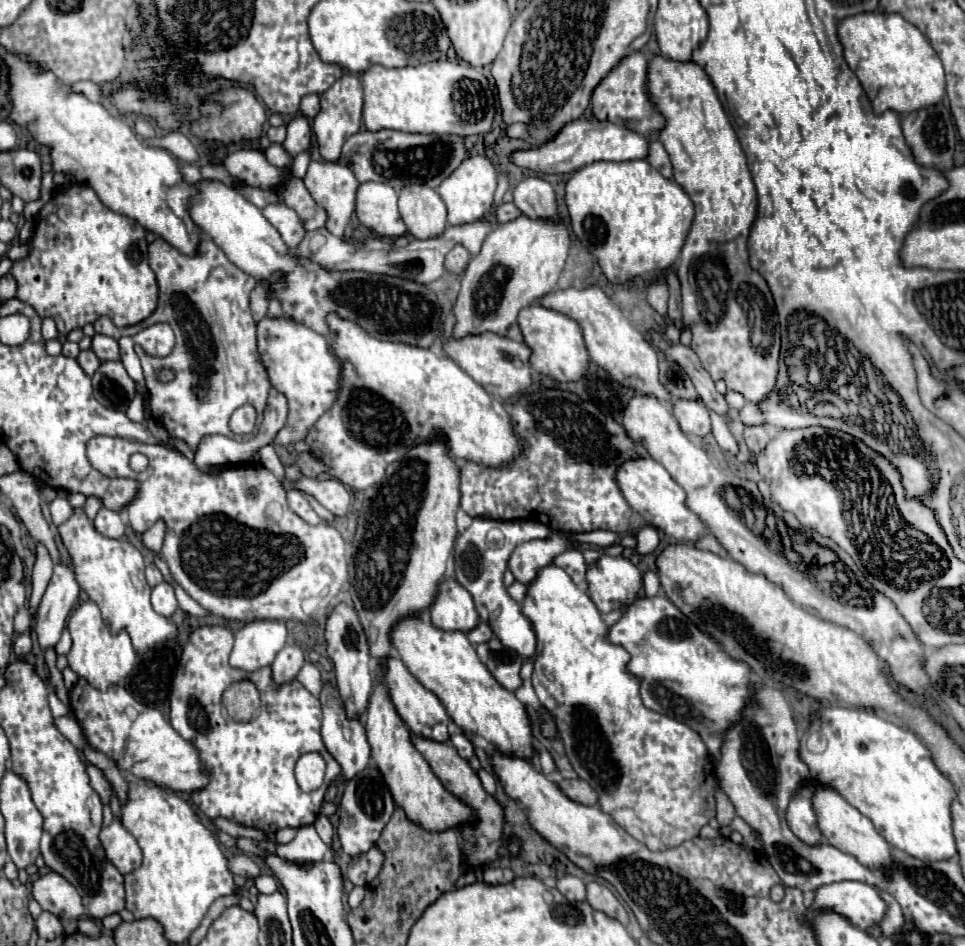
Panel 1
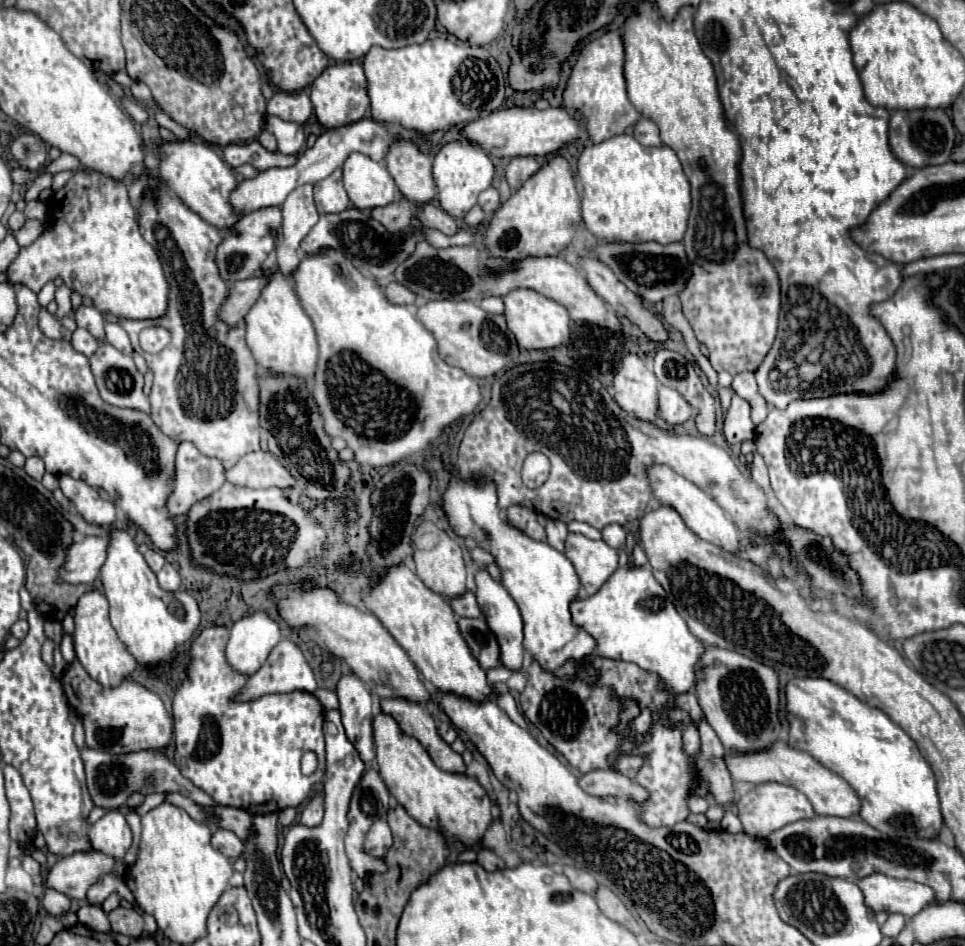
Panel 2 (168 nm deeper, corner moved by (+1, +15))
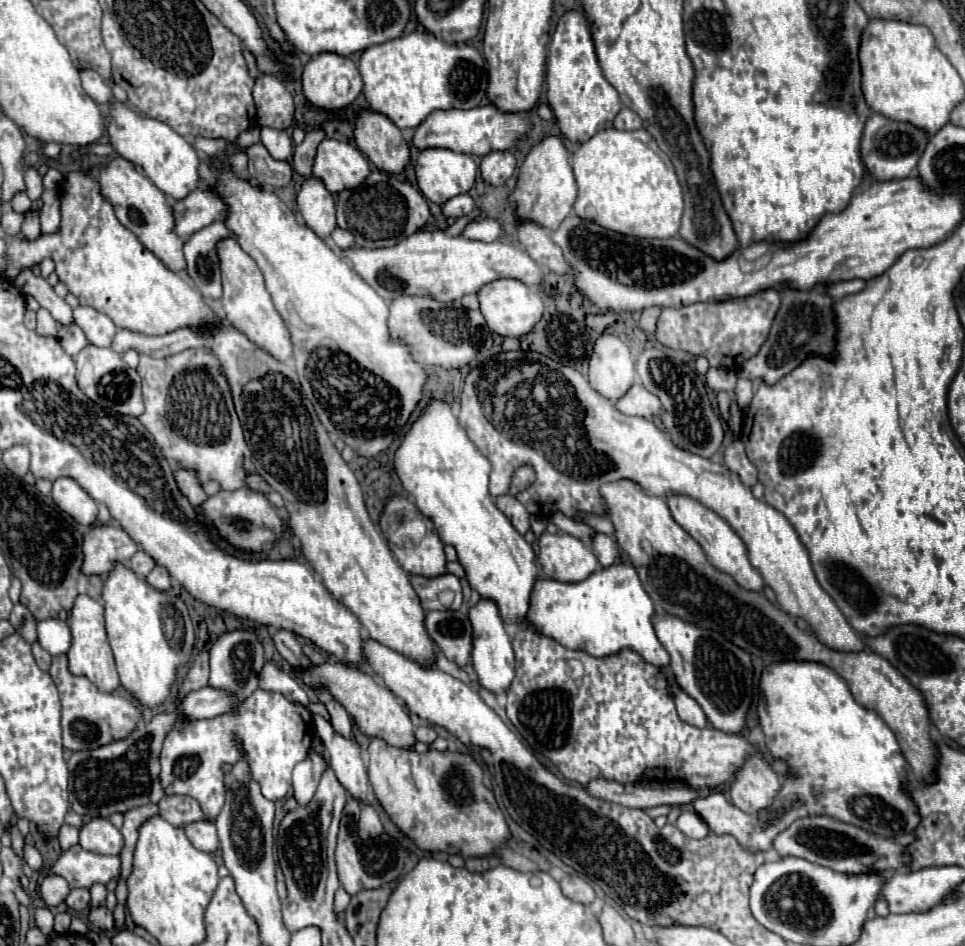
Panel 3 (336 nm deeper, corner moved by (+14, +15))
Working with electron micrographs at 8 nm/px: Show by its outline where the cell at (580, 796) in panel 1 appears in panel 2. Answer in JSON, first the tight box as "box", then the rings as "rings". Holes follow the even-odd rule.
{"box":[579,769,647,801],"rings":[[[593,769],[579,777],[579,787],[595,797],[629,797],[635,801],[645,801],[647,791],[629,777],[613,769]]]}

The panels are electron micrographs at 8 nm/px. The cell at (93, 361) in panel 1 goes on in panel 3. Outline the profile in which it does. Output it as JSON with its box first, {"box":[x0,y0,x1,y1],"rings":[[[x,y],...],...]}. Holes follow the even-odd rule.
{"box":[58,325,88,355],"rings":[[[66,325],[58,331],[58,337],[60,345],[64,347],[64,351],[68,355],[76,355],[80,349],[84,349],[88,345],[88,339],[84,335],[84,331],[78,327],[78,325]]]}

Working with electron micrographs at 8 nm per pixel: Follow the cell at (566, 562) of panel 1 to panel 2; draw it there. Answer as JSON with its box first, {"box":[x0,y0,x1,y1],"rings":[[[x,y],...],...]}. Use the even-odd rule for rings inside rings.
{"box":[545,519,567,551],"rings":[[[549,519],[547,521],[547,525],[545,525],[545,529],[547,529],[547,543],[551,545],[551,547],[555,547],[557,551],[565,551],[565,539],[567,539],[567,525],[565,523],[561,523],[561,521],[553,521],[553,519]]]}

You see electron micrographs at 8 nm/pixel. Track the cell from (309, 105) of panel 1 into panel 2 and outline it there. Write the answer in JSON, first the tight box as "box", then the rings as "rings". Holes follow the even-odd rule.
{"box":[267,91,311,123],"rings":[[[299,91],[295,95],[289,93],[275,93],[271,101],[267,103],[267,115],[277,115],[283,121],[295,121],[305,123],[311,116],[311,101],[305,91]]]}

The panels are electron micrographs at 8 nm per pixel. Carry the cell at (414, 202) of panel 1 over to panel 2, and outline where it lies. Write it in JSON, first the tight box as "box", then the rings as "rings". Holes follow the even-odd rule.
{"box":[387,141,437,205],"rings":[[[399,141],[399,145],[391,147],[387,153],[387,169],[399,189],[399,193],[417,205],[425,205],[435,199],[437,185],[433,181],[431,157],[419,153],[411,141]]]}

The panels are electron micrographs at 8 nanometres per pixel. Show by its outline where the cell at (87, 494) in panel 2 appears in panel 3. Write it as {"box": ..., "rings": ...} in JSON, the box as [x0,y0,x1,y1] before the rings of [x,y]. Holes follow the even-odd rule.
{"box":[52,477,98,525],"rings":[[[60,477],[52,487],[54,503],[82,525],[92,525],[98,517],[96,501],[70,477]]]}

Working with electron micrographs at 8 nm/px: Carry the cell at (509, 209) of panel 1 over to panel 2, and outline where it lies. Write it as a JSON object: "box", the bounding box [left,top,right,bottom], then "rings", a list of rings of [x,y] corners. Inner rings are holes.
{"box":[479,187,501,213],"rings":[[[495,187],[485,189],[485,191],[479,195],[479,205],[483,207],[483,211],[485,211],[485,213],[493,213],[493,211],[497,211],[497,207],[501,205],[499,191],[497,191]]]}

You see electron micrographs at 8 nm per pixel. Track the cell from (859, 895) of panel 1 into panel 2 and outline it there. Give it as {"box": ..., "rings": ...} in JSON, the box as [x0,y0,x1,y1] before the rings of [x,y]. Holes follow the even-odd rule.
{"box":[857,873,933,919],"rings":[[[883,873],[867,875],[859,879],[857,885],[865,897],[865,905],[873,913],[901,913],[909,919],[917,915],[933,899],[933,889],[929,889],[927,885],[887,877]]]}

